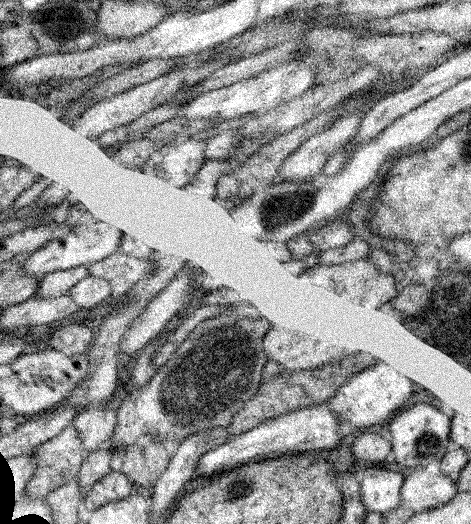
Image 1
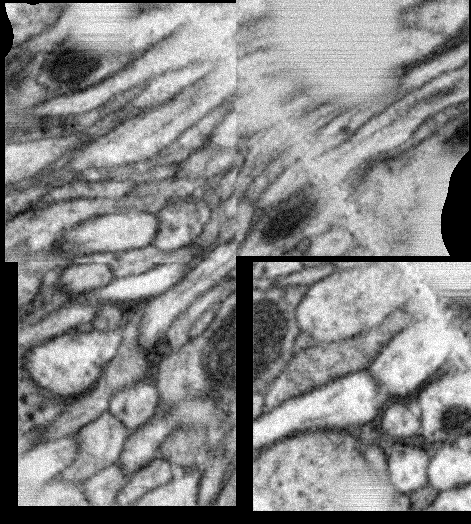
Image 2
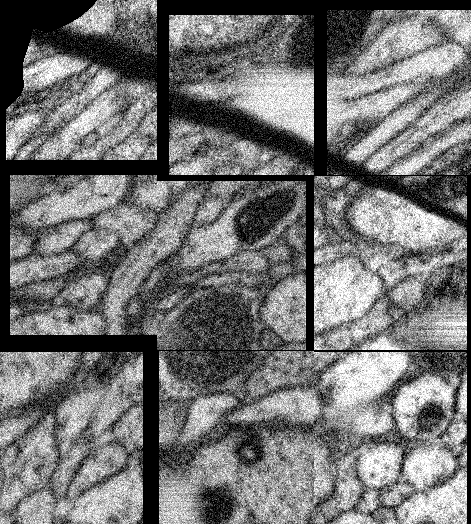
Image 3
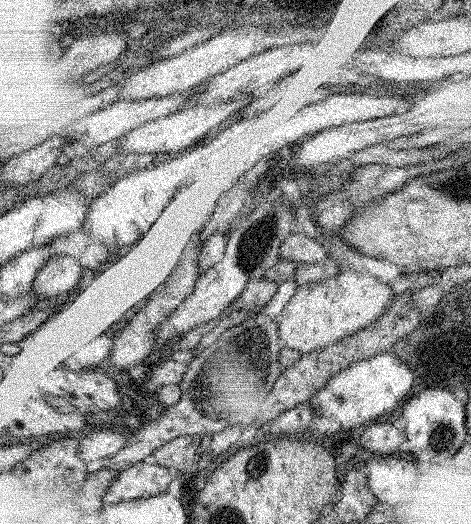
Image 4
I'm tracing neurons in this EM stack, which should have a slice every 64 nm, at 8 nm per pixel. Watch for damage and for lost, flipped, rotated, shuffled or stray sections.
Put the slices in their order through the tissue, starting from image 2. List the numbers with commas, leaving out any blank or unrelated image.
2, 1, 3, 4

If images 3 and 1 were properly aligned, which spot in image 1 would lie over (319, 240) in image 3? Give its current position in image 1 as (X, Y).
(331, 244)

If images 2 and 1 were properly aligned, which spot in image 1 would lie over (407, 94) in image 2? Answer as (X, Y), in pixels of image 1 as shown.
(430, 96)

